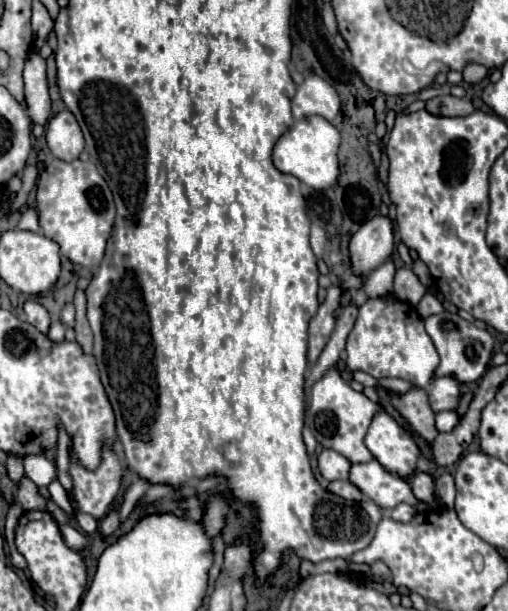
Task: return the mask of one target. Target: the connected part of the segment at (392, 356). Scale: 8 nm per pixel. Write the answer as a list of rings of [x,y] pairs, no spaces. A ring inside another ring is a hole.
[[[371,298],[359,308],[353,330],[347,336],[347,366],[363,370],[373,378],[405,378],[417,388],[425,388],[435,412],[455,410],[459,404],[459,384],[453,378],[433,378],[437,350],[423,328],[423,318],[415,306],[391,298]]]

